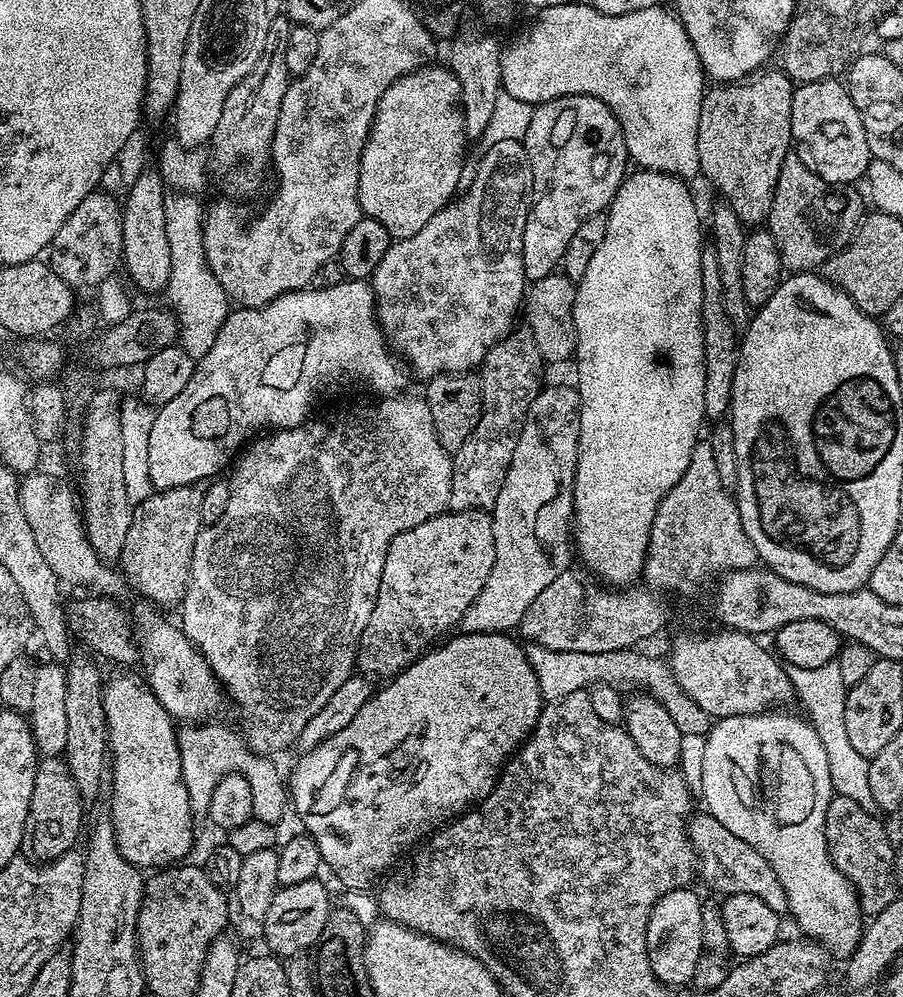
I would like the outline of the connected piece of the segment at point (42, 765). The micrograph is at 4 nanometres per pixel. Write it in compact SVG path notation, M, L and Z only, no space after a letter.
M45 756L36 765L34 774L34 794L30 794L30 806L26 814L26 826L22 834L20 852L27 860L37 864L49 864L62 854L77 847L80 827L84 824L86 801L80 795L70 774L70 766L59 756Z

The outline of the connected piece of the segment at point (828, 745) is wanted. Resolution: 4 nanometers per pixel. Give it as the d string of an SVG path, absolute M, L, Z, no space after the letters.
M834 662L813 668L789 664L787 669L795 699L804 703L803 711L806 713L808 723L815 726L818 738L822 738L822 746L830 762L830 782L833 793L854 798L854 802L858 802L858 806L862 806L867 812L876 812L874 794L870 794L869 757L858 754L858 750L854 750L849 736L846 735L846 698L849 685L842 682L838 666Z

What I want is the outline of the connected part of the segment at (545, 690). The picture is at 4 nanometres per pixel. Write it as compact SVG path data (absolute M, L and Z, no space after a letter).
M532 646L527 649L527 654L545 701L566 698L566 694L582 692L596 684L617 688L624 694L632 694L639 690L666 706L670 718L674 718L678 730L685 738L707 737L714 723L713 717L708 716L706 710L702 710L702 706L698 706L698 702L694 702L694 698L690 698L690 694L682 690L682 686L678 686L671 667L665 661L663 664L662 661L640 651L644 650L623 648L606 654L578 654L570 650L550 650Z

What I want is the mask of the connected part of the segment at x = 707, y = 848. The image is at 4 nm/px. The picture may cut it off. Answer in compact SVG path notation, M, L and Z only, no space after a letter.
M706 810L698 812L688 821L688 837L692 840L692 849L696 851L699 879L704 879L719 894L754 894L761 902L766 902L770 910L787 913L786 892L782 890L782 882L778 882L778 874L774 874L770 862L766 862L766 858L762 858L754 846L746 846L742 838L730 834L730 830L726 830L718 818Z

